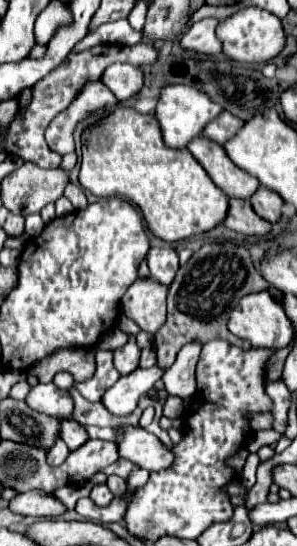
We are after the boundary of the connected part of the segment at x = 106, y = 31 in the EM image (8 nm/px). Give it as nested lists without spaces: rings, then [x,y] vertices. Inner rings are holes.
[[[119,20],[119,22],[111,22],[111,24],[103,24],[101,28],[97,28],[95,32],[89,32],[89,36],[85,40],[81,40],[73,50],[87,50],[89,46],[95,44],[119,44],[119,46],[135,46],[141,44],[143,40],[143,32],[135,32],[127,20]]]

